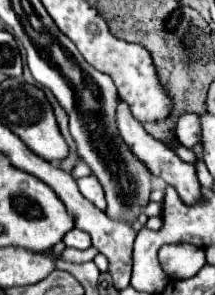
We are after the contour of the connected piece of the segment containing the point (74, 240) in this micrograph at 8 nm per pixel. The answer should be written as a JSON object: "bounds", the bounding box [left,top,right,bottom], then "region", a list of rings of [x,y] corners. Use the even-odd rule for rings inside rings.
{"bounds":[64,229,92,249],"region":[[[72,229],[66,237],[64,237],[64,243],[66,247],[74,247],[74,249],[88,249],[92,243],[90,243],[90,235],[80,231],[80,229]]]}

